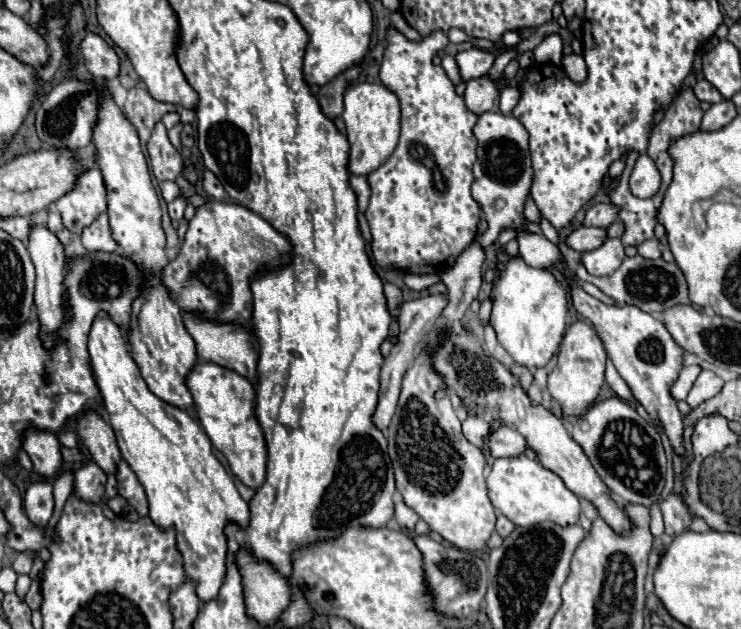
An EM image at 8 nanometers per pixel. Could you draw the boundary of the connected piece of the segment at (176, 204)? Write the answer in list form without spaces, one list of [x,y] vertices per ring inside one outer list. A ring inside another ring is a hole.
[[[179,196],[177,200],[173,200],[171,204],[167,204],[167,208],[169,208],[169,216],[171,216],[171,220],[175,220],[175,222],[179,222],[181,218],[183,218],[183,210],[185,210],[185,204],[187,204],[187,200],[183,198],[183,196]]]

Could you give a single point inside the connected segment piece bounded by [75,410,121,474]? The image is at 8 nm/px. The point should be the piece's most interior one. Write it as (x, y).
(95, 433)

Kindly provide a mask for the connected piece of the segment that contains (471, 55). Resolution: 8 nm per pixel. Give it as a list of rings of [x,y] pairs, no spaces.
[[[471,48],[465,52],[459,52],[455,56],[455,62],[459,66],[461,72],[461,80],[469,82],[473,78],[481,78],[489,72],[491,64],[495,62],[495,54],[487,52],[487,50],[479,50],[479,48]]]

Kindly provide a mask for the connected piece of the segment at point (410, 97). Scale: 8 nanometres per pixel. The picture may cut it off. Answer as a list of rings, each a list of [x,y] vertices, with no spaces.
[[[387,28],[387,48],[379,78],[401,102],[401,136],[393,154],[369,174],[371,204],[367,208],[367,222],[373,234],[373,258],[381,268],[397,268],[411,274],[443,274],[477,234],[481,208],[471,196],[471,184],[475,180],[471,166],[477,160],[473,136],[477,116],[465,106],[463,98],[455,94],[455,86],[445,70],[431,62],[433,54],[441,52],[447,44],[449,38],[443,32],[433,32],[417,44],[409,42],[397,28]]]

